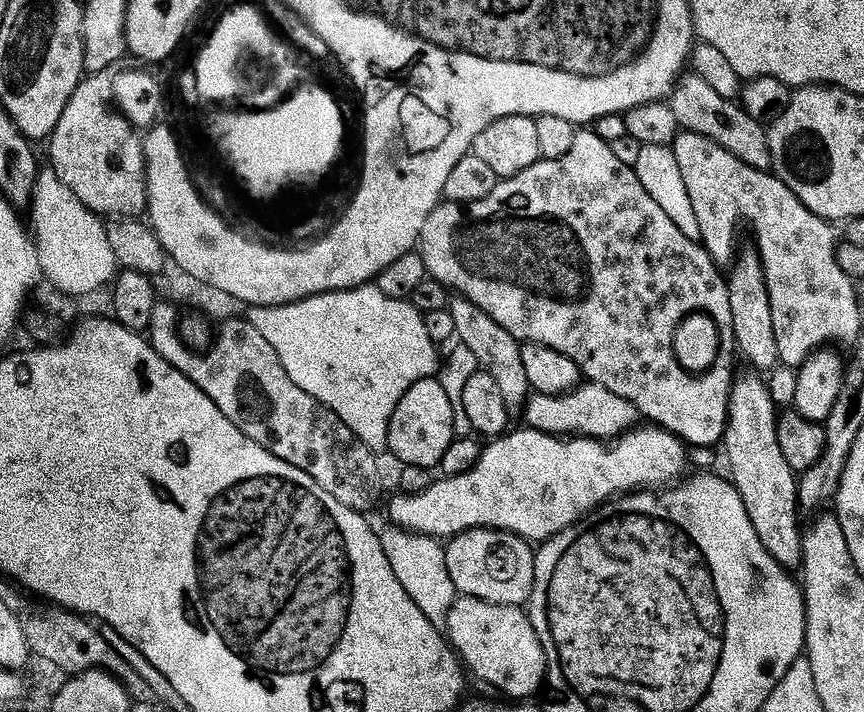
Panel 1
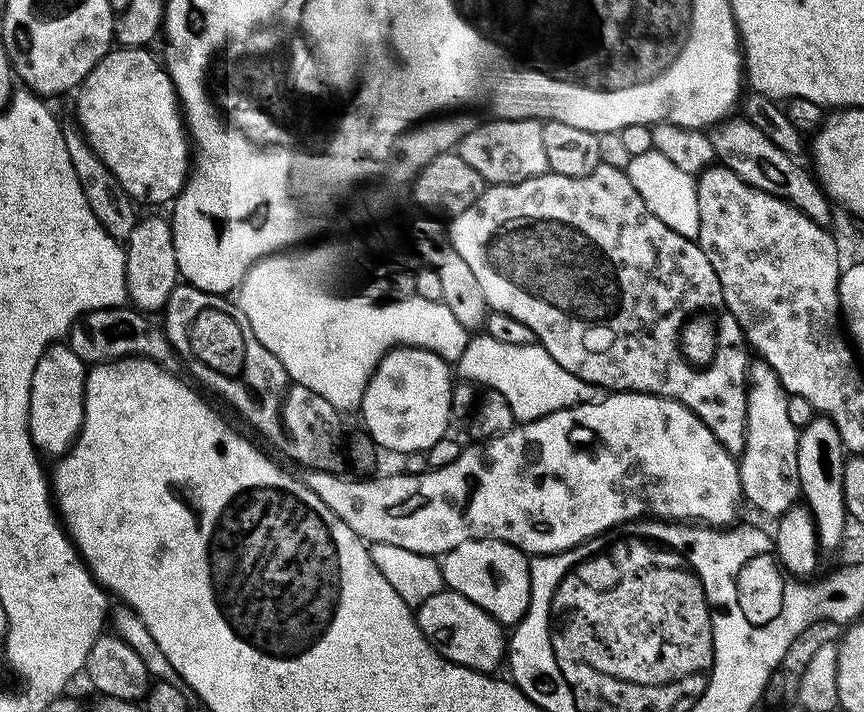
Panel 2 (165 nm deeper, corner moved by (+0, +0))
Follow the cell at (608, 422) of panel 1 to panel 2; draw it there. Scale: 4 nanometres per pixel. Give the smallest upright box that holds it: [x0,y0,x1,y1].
[458,334,602,422]

